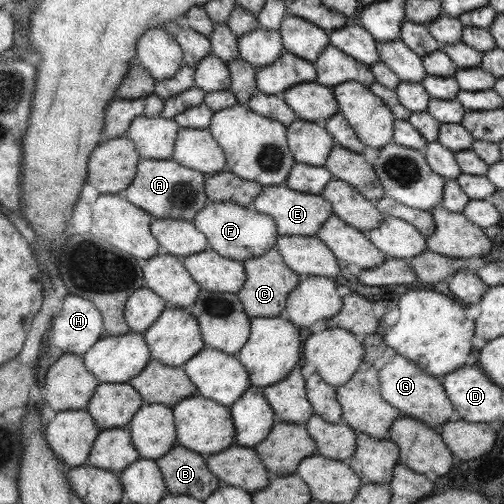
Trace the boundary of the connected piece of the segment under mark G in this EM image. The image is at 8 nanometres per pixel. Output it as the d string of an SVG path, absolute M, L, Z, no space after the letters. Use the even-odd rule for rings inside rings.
M395 354L379 372L379 388L381 388L381 398L393 408L401 412L402 416L419 418L421 422L429 426L441 426L441 422L447 422L449 416L455 412L451 402L447 400L443 386L433 376L421 372L413 362L405 360L403 356Z

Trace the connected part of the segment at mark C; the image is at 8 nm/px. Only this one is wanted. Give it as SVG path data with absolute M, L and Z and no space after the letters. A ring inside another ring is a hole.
M275 247L261 254L261 256L243 260L242 263L246 273L246 280L239 292L236 292L236 295L241 301L245 314L250 319L255 318L255 316L271 317L283 315L287 295L292 288L295 288L301 277L290 268L287 268L281 255L276 252Z

